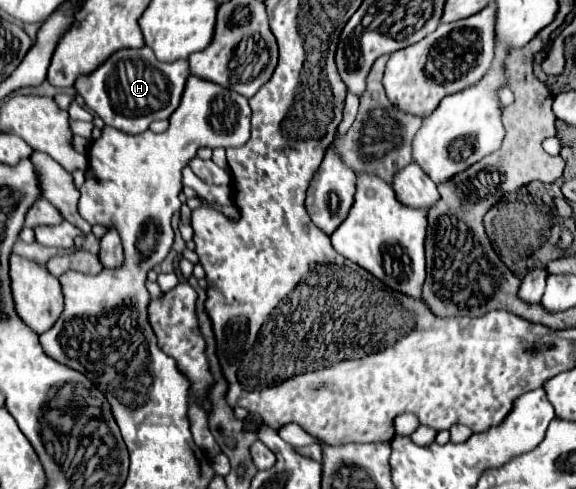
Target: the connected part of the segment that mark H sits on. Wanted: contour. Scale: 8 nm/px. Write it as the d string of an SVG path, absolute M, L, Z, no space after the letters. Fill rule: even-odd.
M143 46L143 48L127 48L127 50L119 50L115 52L103 66L99 66L95 70L95 74L89 74L89 76L81 76L77 82L75 82L75 88L77 92L85 98L87 106L91 110L95 110L103 122L107 126L113 126L117 130L123 130L127 134L141 134L149 128L151 122L155 120L165 120L169 118L177 106L179 106L179 100L181 100L181 94L183 94L183 88L185 88L185 82L189 78L189 62L187 60L179 60L179 62L159 62L153 54L153 50L149 46Z

